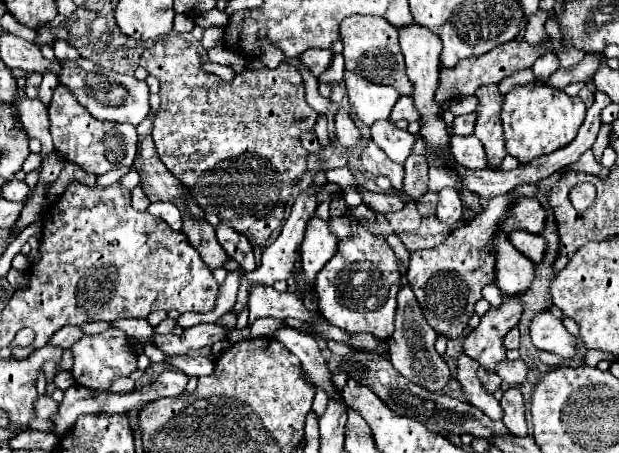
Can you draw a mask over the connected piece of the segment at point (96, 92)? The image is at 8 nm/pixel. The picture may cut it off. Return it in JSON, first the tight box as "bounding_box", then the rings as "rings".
{"bounding_box":[60,59,150,125],"rings":[[[74,59],[74,61],[62,61],[62,75],[60,83],[70,87],[78,103],[84,105],[96,119],[106,119],[106,121],[116,121],[116,123],[130,123],[130,125],[140,125],[144,117],[150,113],[148,107],[148,85],[144,81],[138,81],[132,75],[118,75],[114,71],[108,71],[104,67],[98,67],[96,63],[88,59]]]}

